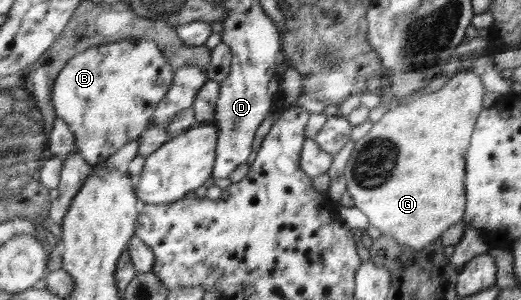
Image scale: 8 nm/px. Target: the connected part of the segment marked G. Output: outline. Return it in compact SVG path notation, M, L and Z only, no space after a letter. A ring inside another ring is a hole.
M459 71L439 90L416 95L414 99L402 102L402 104L390 108L378 122L372 125L372 128L370 128L365 136L355 142L344 170L344 178L347 184L346 190L348 190L348 194L350 194L352 200L354 200L355 207L359 208L367 216L369 224L378 228L382 235L393 236L396 242L401 243L403 246L422 250L438 240L441 234L445 233L446 230L464 220L465 205L468 204L468 196L465 194L465 173L468 172L467 155L470 139L474 132L474 126L476 126L476 120L485 110L484 106L482 106L483 98L484 85L480 80L480 75L474 71Z

